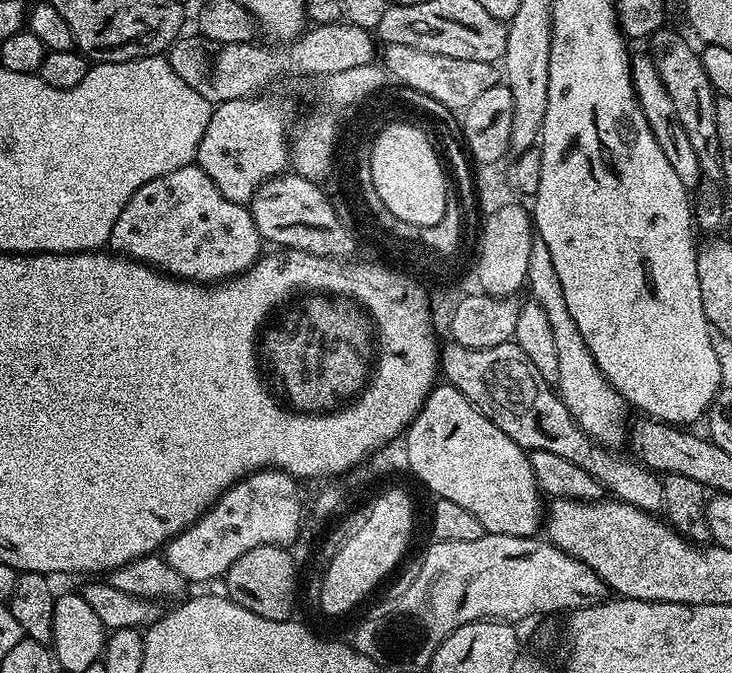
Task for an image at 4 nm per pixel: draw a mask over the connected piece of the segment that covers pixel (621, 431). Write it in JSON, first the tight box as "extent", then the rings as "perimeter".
{"extent":[527,237,628,448],"perimeter":[[[533,237],[530,248],[530,259],[527,262],[527,285],[531,296],[536,303],[542,308],[549,319],[550,328],[554,330],[554,342],[557,343],[558,372],[559,378],[556,381],[558,394],[569,410],[571,416],[583,432],[592,438],[593,441],[606,448],[614,448],[624,438],[626,438],[626,425],[628,418],[624,414],[628,411],[626,401],[619,391],[601,374],[600,367],[594,362],[593,356],[589,352],[589,348],[582,338],[581,331],[574,323],[574,318],[570,316],[570,312],[566,309],[566,300],[562,293],[562,284],[555,273],[554,262],[551,261],[550,250],[546,247],[546,242],[540,237]]]}

